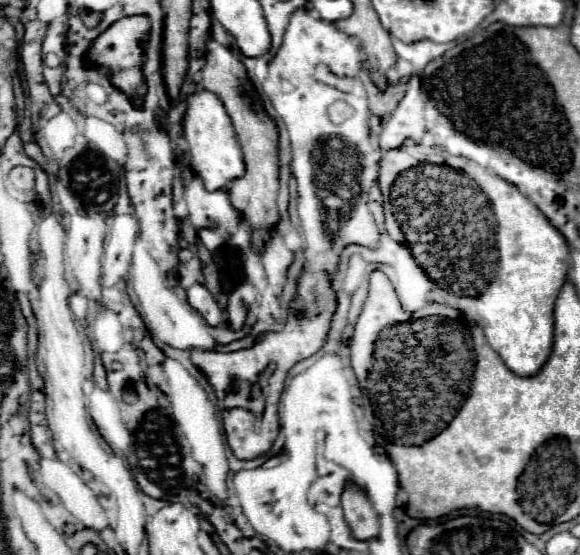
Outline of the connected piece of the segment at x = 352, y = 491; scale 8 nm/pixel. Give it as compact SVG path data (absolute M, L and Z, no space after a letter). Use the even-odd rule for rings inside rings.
M346 481L342 491L342 507L346 523L356 539L372 539L378 535L380 525L374 505L370 503L370 497L352 481Z

